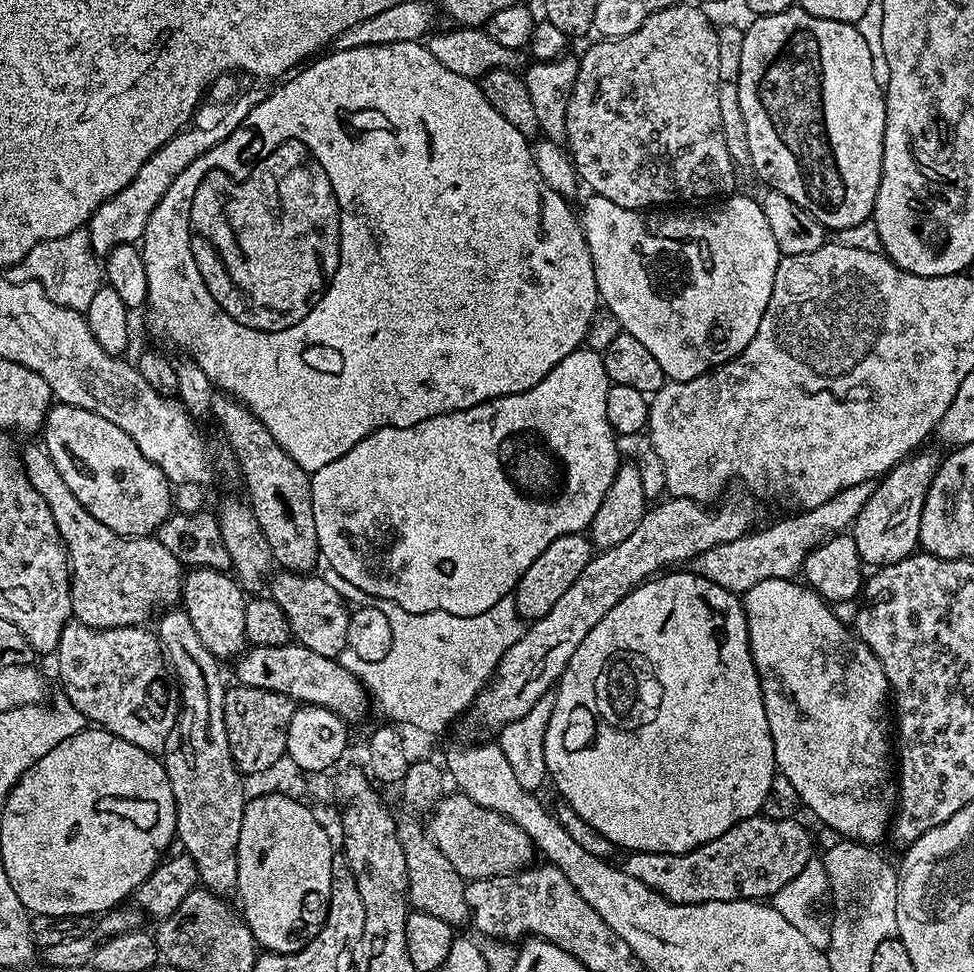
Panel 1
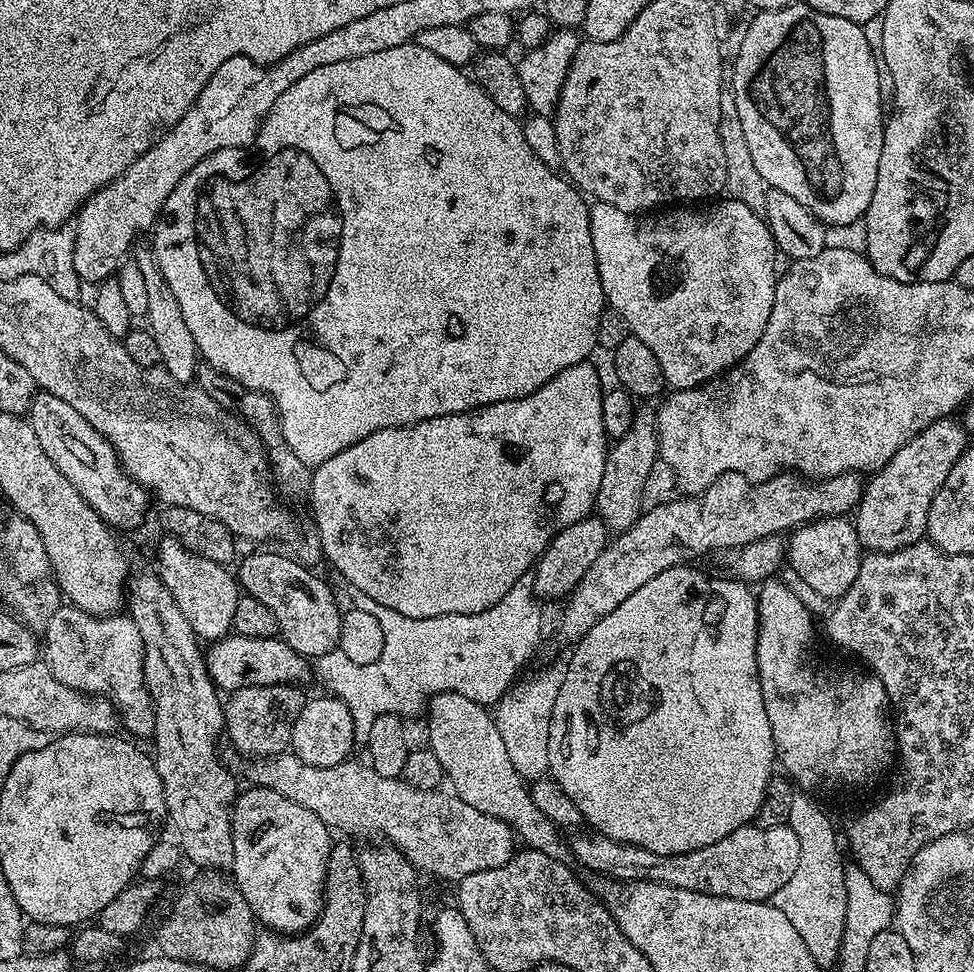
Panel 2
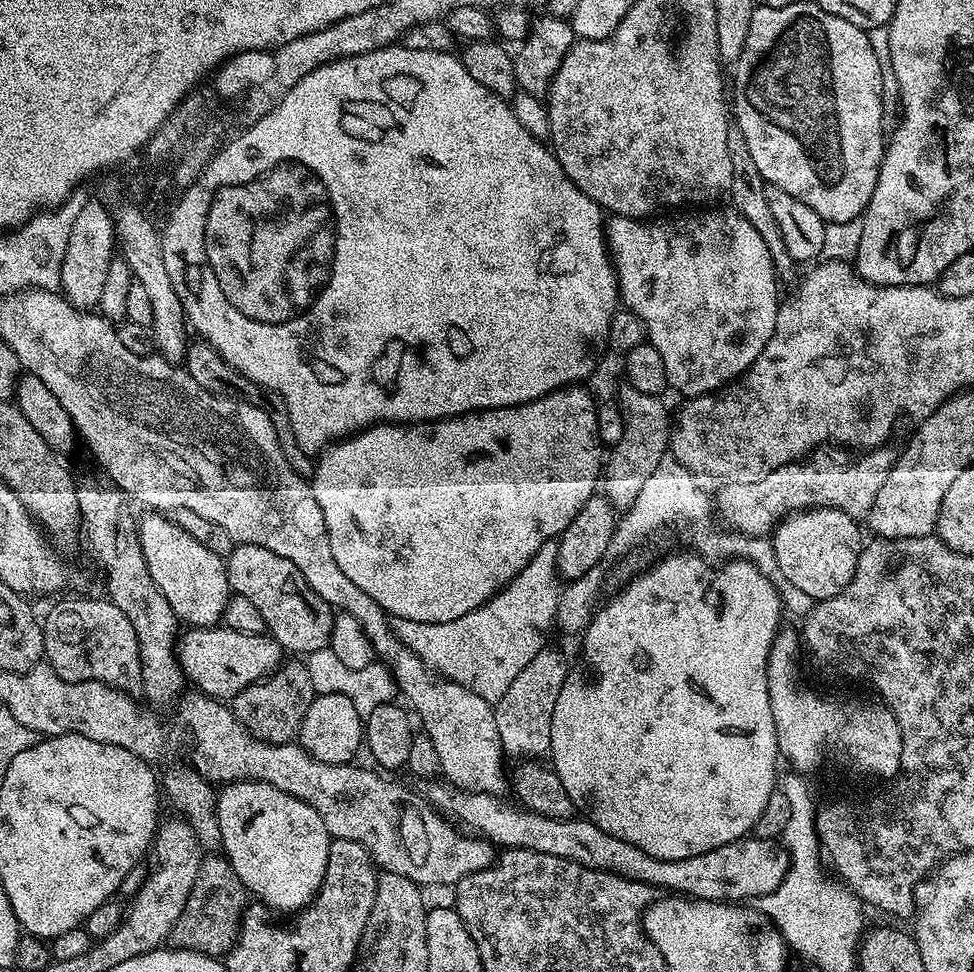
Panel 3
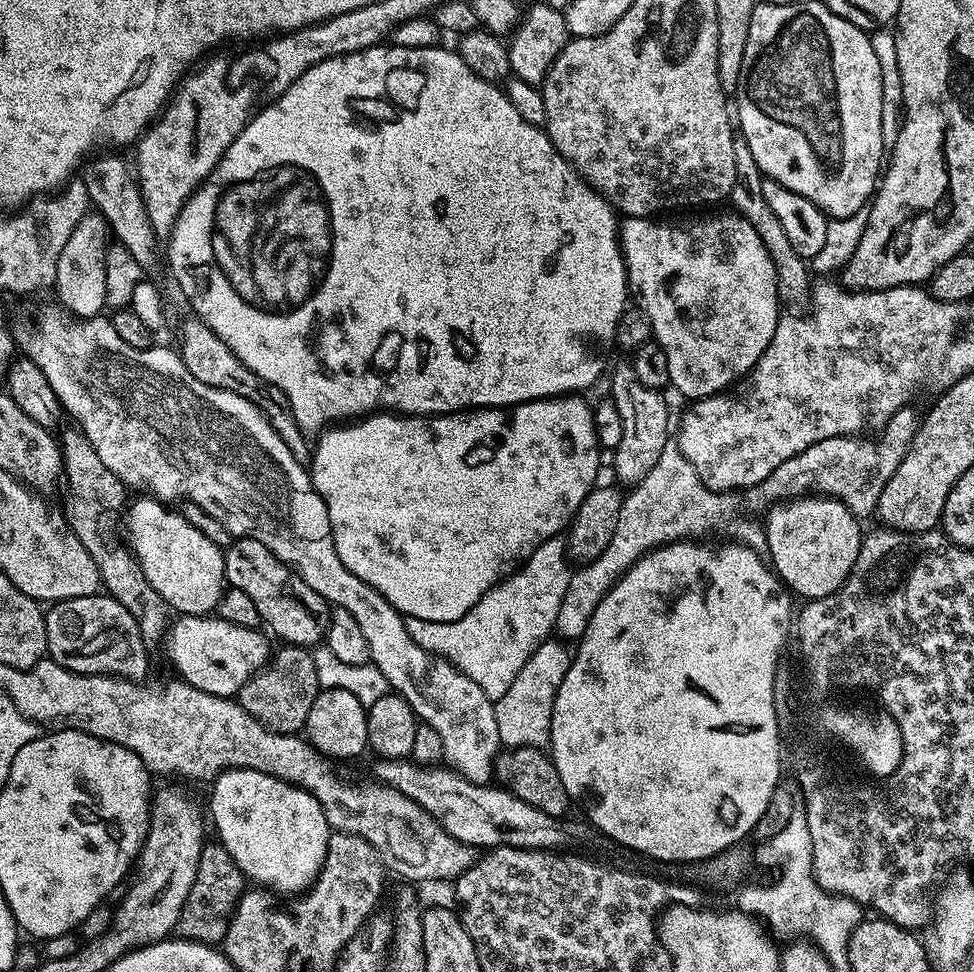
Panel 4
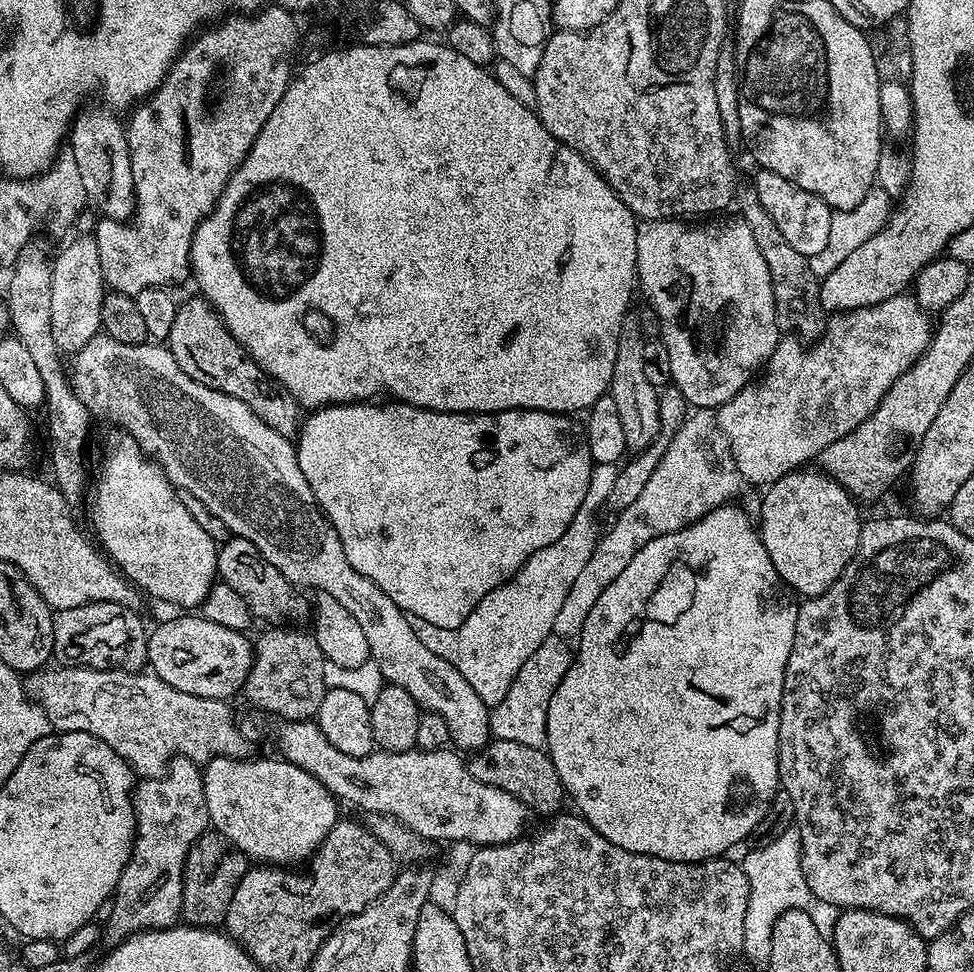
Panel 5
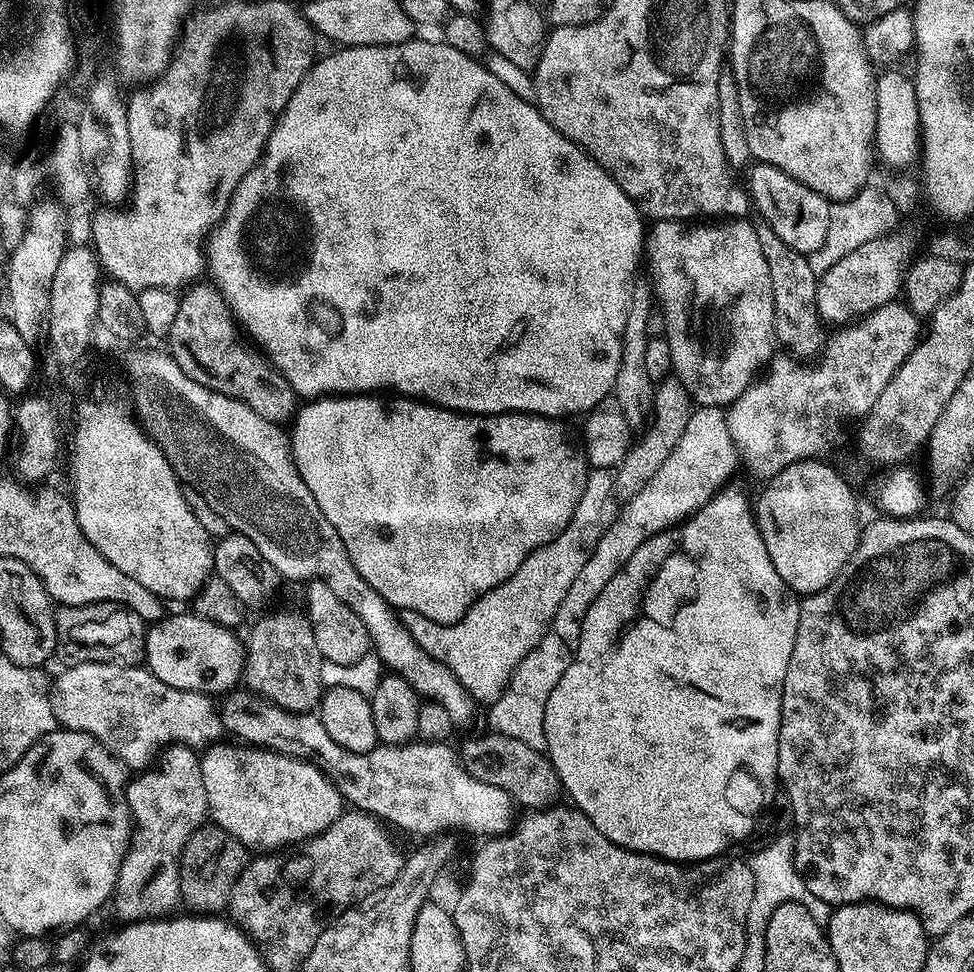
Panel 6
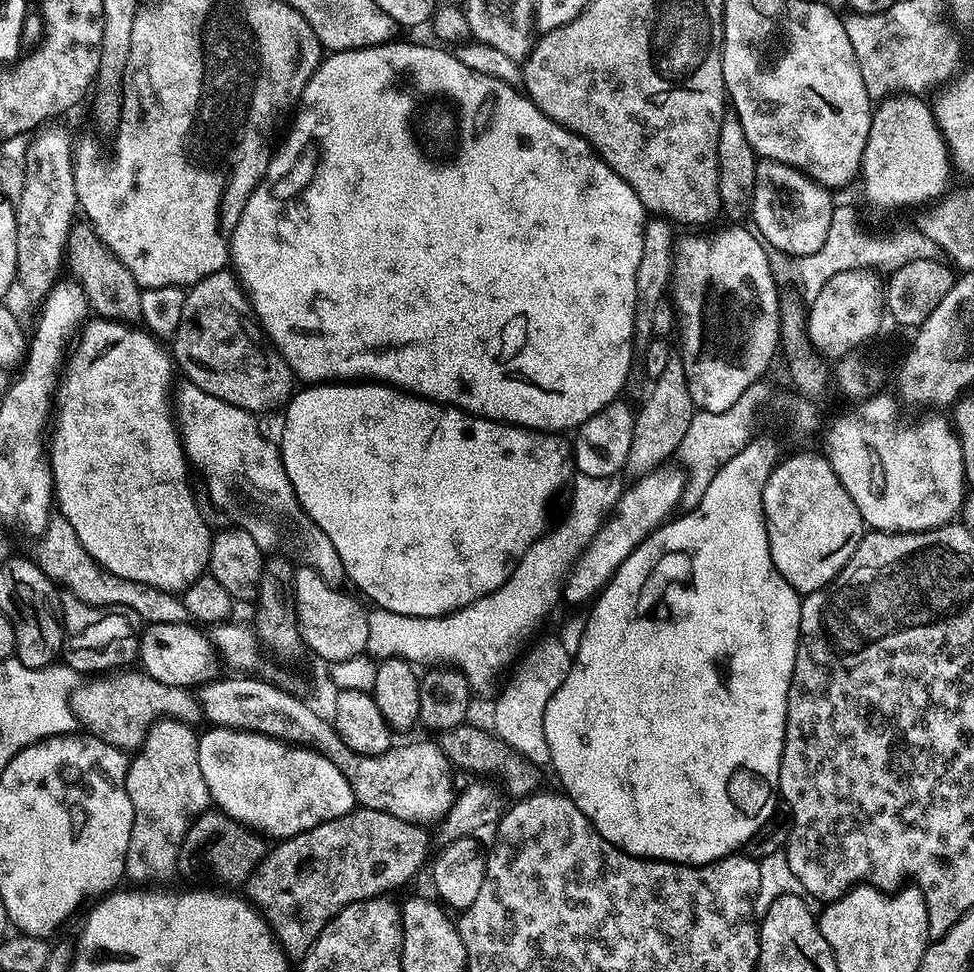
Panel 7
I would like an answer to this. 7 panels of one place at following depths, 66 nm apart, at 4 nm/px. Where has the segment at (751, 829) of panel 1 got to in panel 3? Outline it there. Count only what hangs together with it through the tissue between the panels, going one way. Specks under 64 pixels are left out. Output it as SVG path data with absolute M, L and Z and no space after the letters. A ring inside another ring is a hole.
M447 782L425 784L428 785L422 789L422 795L437 812L451 818L469 833L489 840L493 846L504 850L529 848L532 852L578 862L596 872L612 872L627 880L650 884L653 889L668 894L717 902L750 902L773 892L788 873L790 857L776 840L745 838L718 846L706 854L696 854L694 858L663 860L646 854L646 850L638 850L638 846L630 842L622 842L622 838L614 838L614 834L606 834L587 818L555 820L521 810L515 803L507 804L507 799L485 792L466 792Z

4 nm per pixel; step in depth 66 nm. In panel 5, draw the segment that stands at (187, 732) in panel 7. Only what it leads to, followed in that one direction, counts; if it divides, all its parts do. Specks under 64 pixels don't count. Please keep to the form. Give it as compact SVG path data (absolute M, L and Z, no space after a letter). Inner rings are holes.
M177 756L160 776L141 779L132 793L136 815L136 839L132 853L110 897L112 913L102 928L102 940L108 946L119 946L129 936L173 927L181 919L184 893L184 863L190 846L209 827L208 807L204 793L201 765L185 756Z

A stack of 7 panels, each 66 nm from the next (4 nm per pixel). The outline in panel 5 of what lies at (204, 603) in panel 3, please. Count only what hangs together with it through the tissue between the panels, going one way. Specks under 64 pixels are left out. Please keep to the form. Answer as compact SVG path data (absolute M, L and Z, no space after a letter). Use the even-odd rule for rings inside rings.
M120 434L113 442L112 449L100 468L100 481L96 484L96 497L92 500L92 528L96 531L95 539L106 553L107 559L131 580L141 593L148 595L149 592L156 600L177 604L180 607L177 609L180 610L196 610L206 598L206 594L210 594L212 585L217 583L218 544L194 522L189 511L182 506L177 489L172 487L156 461L149 458L127 434Z

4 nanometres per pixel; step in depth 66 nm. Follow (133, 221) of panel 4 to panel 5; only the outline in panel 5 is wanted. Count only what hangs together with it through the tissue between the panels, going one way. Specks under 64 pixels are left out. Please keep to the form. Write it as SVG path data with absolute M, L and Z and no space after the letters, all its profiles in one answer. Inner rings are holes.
M99 107L89 112L81 111L75 117L70 126L70 151L78 162L82 186L86 186L89 201L93 205L96 203L99 215L128 222L136 211L136 174L132 166L132 151L128 149L126 124L116 117L119 115L111 107Z

